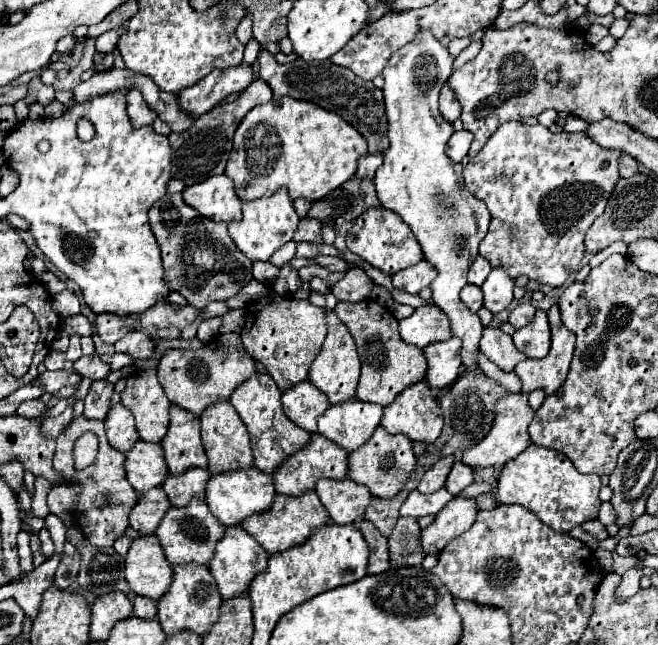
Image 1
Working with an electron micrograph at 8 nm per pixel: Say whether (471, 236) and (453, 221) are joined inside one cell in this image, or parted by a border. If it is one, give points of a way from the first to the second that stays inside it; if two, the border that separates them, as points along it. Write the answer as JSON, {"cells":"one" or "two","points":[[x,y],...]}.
{"cells":"one","points":[[465,224]]}

